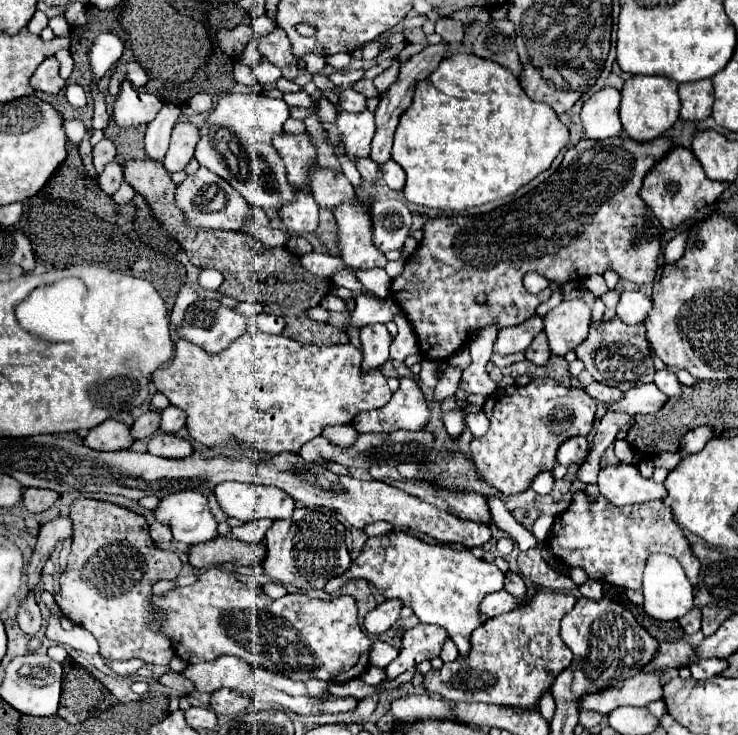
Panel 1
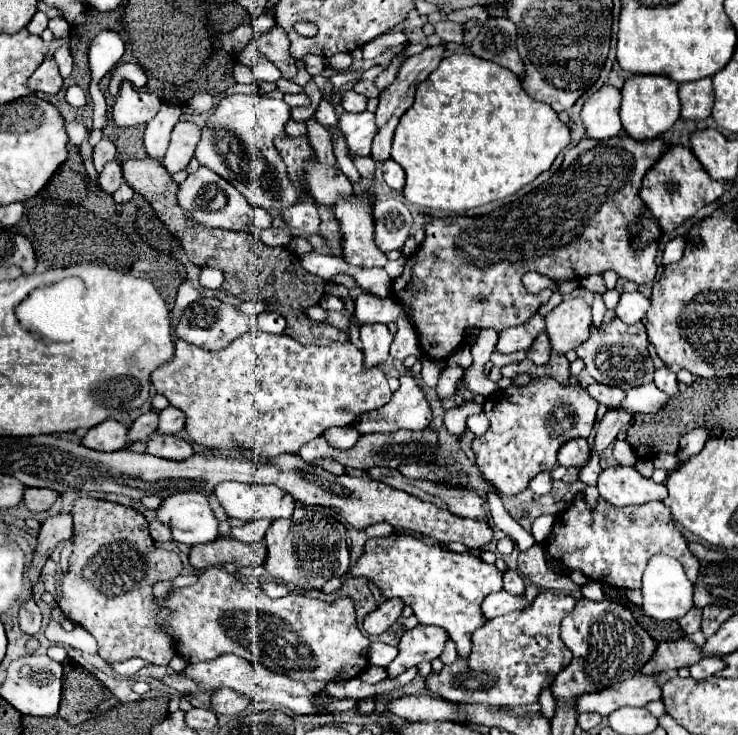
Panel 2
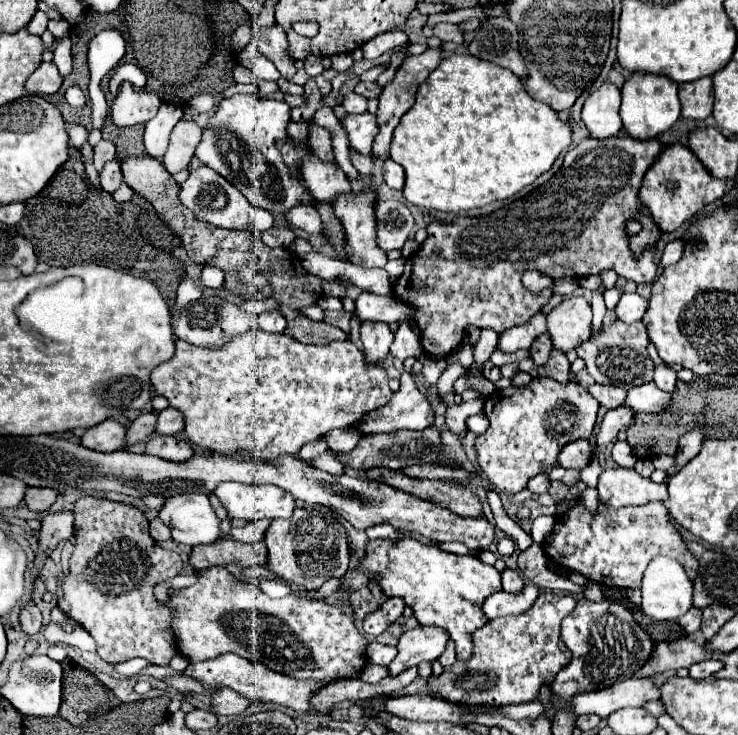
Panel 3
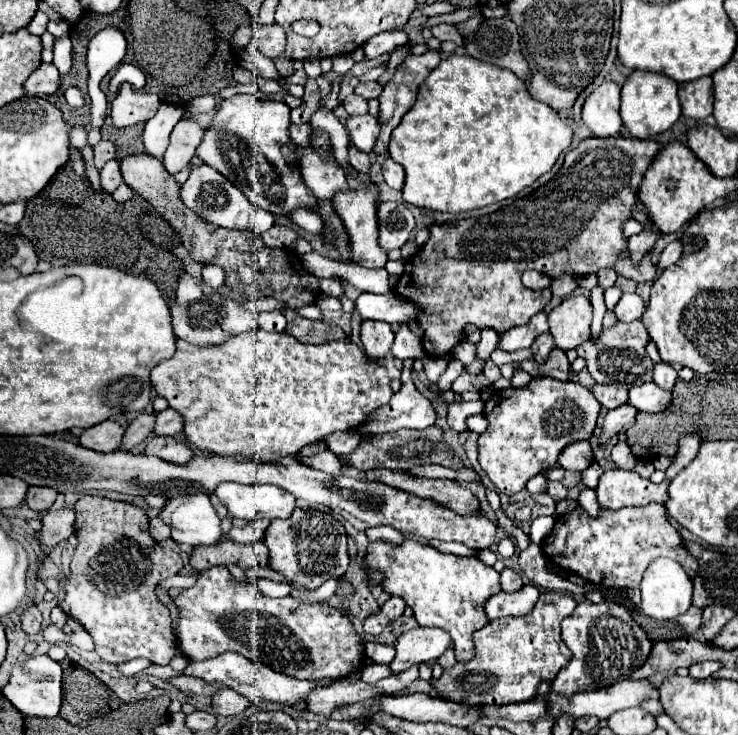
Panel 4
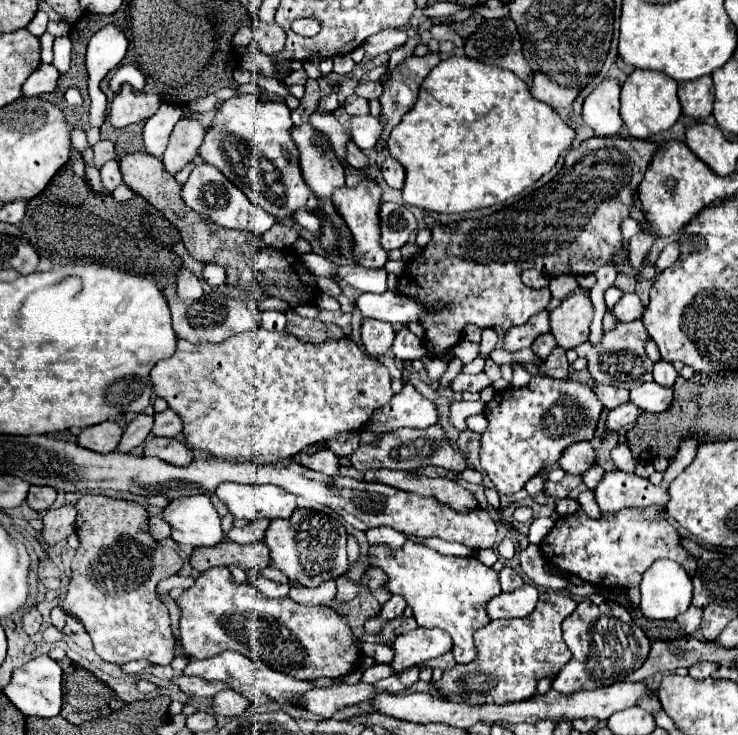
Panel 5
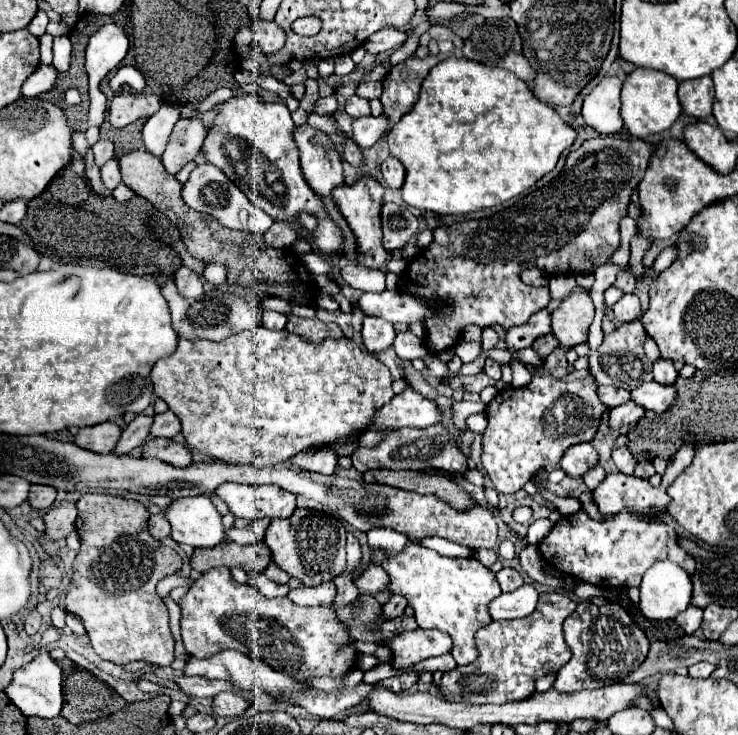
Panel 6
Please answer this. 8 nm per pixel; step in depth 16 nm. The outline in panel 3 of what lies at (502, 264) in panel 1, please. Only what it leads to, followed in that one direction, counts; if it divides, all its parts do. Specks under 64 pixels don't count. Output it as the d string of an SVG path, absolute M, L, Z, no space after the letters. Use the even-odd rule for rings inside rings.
M614 136L614 138L604 138L604 140L596 140L596 138L586 138L582 140L576 148L568 150L566 152L566 158L564 158L564 164L562 168L546 182L542 184L540 188L532 190L528 196L524 198L518 198L514 200L512 204L506 204L502 208L498 208L496 212L488 214L488 216L482 216L482 218L458 218L458 220L452 220L452 222L432 222L428 226L428 240L420 246L418 254L410 256L406 260L406 268L404 268L404 274L396 280L394 284L394 294L398 298L402 298L404 302L412 304L416 308L416 316L414 316L414 322L418 324L418 328L422 330L422 348L428 356L432 358L446 358L452 354L452 350L464 340L464 330L466 326L478 326L478 328L494 328L496 332L504 332L512 326L520 326L520 324L526 324L532 314L540 312L542 306L548 304L552 292L546 288L542 292L530 292L528 288L524 288L524 284L520 284L520 276L526 272L526 270L538 270L546 276L550 276L552 280L556 278L562 278L562 276L570 276L570 278L580 278L580 276L590 276L590 274L598 274L600 270L604 268L614 268L618 272L618 276L624 276L628 280L634 280L636 284L640 282L652 282L656 278L656 270L658 266L652 262L652 256L654 256L654 248L646 250L642 254L642 258L636 262L632 260L632 252L628 248L628 238L624 236L624 222L626 220L632 220L634 218L634 210L638 208L638 188L640 188L640 182L642 182L642 176L646 174L648 166L656 160L658 152L660 152L662 144L658 140L636 140L636 138L628 138L628 136Z

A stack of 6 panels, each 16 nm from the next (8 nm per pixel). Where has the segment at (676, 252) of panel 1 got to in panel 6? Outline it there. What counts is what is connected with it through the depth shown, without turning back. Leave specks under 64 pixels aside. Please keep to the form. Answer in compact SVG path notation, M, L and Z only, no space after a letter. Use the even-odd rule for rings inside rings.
M666 246L666 248L658 254L658 258L654 260L654 264L652 264L654 274L660 274L664 268L668 268L674 258L676 258L676 248L674 248L674 246Z

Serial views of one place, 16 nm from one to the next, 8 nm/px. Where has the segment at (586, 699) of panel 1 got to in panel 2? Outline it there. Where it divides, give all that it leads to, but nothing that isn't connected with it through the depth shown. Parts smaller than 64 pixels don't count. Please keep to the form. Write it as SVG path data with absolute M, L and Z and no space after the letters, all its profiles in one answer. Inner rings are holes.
M634 676L600 692L576 696L574 710L576 714L596 712L600 716L608 716L618 708L644 706L650 700L660 700L660 686L654 676Z

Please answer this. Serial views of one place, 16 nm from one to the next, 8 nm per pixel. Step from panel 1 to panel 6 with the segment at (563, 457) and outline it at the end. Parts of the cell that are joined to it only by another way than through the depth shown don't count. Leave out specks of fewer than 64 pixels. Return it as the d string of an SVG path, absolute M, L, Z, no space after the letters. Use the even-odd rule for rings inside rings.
M584 442L584 444L576 444L572 448L568 448L568 452L564 454L564 458L560 460L562 470L572 476L572 478L582 478L588 470L596 468L600 462L600 454L598 450Z

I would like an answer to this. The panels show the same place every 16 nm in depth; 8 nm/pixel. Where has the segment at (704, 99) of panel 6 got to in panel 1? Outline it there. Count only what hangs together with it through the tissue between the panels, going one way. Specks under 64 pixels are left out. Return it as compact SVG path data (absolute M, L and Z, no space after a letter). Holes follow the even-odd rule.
M710 78L680 84L678 94L682 102L682 110L680 110L682 120L706 120L710 116L714 102L714 88Z

